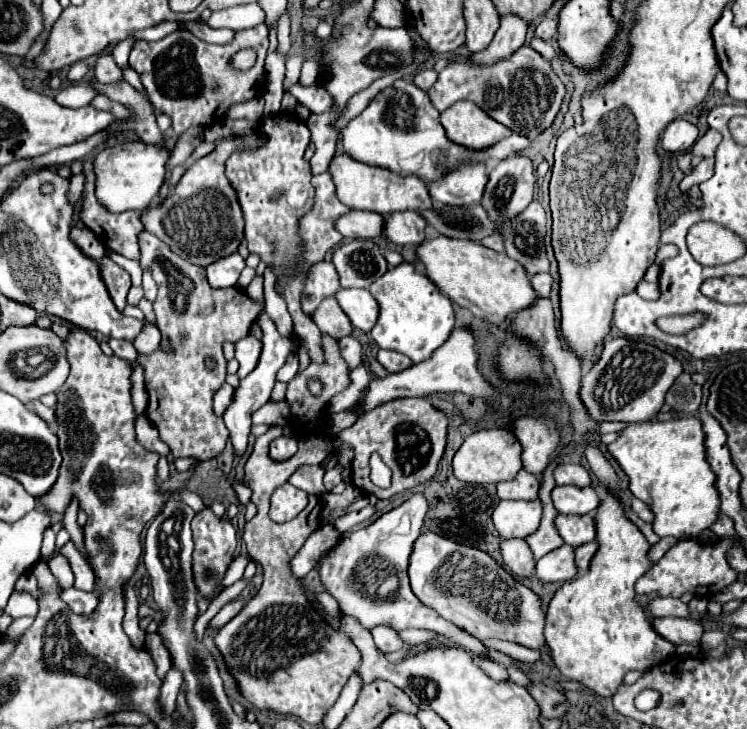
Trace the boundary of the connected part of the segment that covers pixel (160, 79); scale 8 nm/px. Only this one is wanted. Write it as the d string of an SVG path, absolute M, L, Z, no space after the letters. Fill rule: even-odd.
M261 24L257 28L235 32L235 38L229 44L207 44L207 42L199 40L197 36L193 36L185 28L175 30L173 34L165 36L159 42L141 42L139 40L139 42L133 44L131 56L129 56L129 66L141 76L141 82L143 82L143 86L147 90L147 96L149 96L151 104L159 112L167 114L173 120L175 134L183 134L183 132L187 132L189 128L195 128L195 126L207 128L207 126L223 120L227 116L227 112L229 112L231 106L247 102L247 100L259 96L259 86L265 86L264 66L267 48L269 48L269 38L267 38L267 26L265 24ZM257 28L265 28L265 34L253 34L253 30L259 32ZM241 48L253 48L253 50L257 50L257 58L253 68L246 71L229 70L227 68L229 56L235 54Z

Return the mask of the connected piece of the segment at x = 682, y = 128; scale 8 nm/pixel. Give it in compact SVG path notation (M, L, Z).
M673 120L661 136L661 146L667 152L685 152L695 144L697 138L699 138L699 130L695 124L687 120Z

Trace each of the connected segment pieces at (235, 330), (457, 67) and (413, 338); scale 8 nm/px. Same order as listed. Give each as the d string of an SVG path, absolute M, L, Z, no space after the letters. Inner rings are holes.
M143 230L139 236L139 248L141 248L141 258L139 264L141 268L149 268L153 274L153 280L157 282L157 288L163 290L167 288L167 296L157 296L153 308L155 308L155 316L157 316L157 326L161 330L163 336L167 336L171 340L171 352L166 352L163 348L160 353L157 351L150 355L139 353L139 364L145 370L145 390L149 396L149 406L145 410L145 416L157 426L161 440L169 446L171 454L175 458L179 456L195 456L201 460L209 460L215 458L219 452L223 452L225 442L227 442L227 432L225 432L225 424L221 418L217 418L213 414L213 396L215 392L225 384L225 366L227 360L223 358L223 350L221 344L225 340L239 340L245 338L249 334L251 324L257 320L257 316L263 312L263 302L253 300L251 296L247 296L247 292L243 288L211 288L205 276L205 268L189 264L187 260L183 260L181 256L173 254L171 248L161 242L155 234ZM213 358L215 360L215 368L209 370L205 360Z
M525 44L513 52L509 60L501 60L501 64L485 64L485 68L469 64L469 56L455 54L449 60L453 60L453 64L447 64L439 72L437 82L427 92L439 112L457 100L471 100L493 120L505 124L515 134L525 138L537 138L545 128L553 124L565 96L565 86L551 70L551 64L531 46Z
M409 262L389 268L379 280L373 282L369 292L379 304L379 318L371 330L371 338L379 348L389 348L409 356L413 364L427 360L441 344L445 344L455 328L453 302Z

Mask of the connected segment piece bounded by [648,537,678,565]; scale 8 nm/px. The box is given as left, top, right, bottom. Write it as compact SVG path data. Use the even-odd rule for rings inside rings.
M664 537L651 546L648 552L648 558L652 565L655 565L667 552L667 550L678 540L673 537Z

